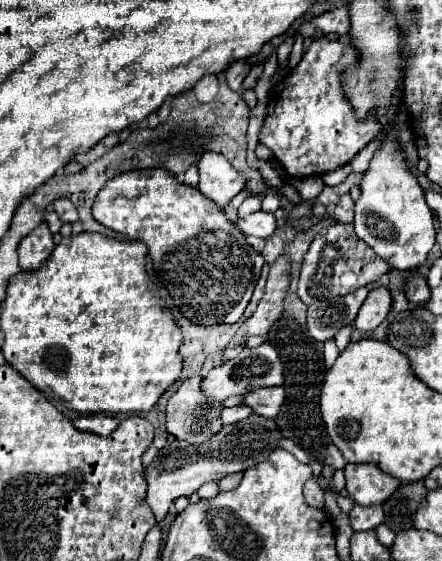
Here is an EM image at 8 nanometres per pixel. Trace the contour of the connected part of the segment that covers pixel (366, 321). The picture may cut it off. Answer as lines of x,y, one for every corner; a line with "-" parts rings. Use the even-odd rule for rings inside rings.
378,286
368,292
354,326
362,332
376,330
384,322
388,310
390,310
390,292
386,286

